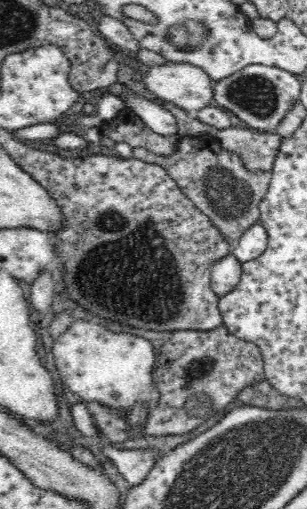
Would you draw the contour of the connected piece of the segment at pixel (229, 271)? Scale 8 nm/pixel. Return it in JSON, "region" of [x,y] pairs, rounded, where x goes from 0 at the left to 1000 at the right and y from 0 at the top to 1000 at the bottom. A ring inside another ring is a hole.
{"region":[[[759,497],[720,505],[694,519],[684,534],[684,560],[694,574],[720,583],[759,572],[782,552],[788,538],[788,517]]]}

